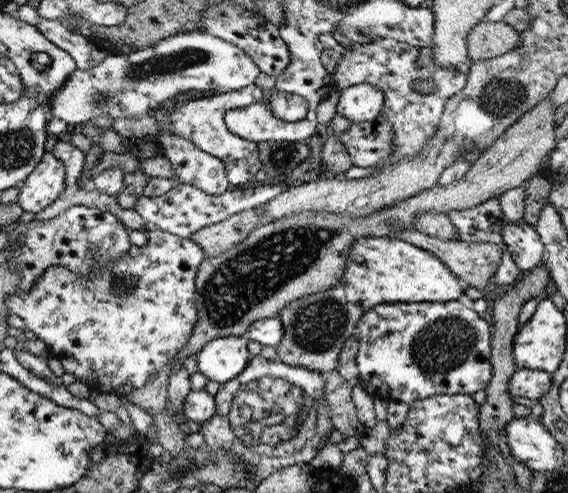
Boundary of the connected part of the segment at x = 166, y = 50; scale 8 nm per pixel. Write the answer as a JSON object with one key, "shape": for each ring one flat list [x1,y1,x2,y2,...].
{"shape":[[200,30,159,40,154,47,109,54,90,70,74,70,66,84,50,96,52,115,70,125,83,125,101,114,116,119,141,119,166,100,189,93,226,93,255,84,260,69,242,48]]}

